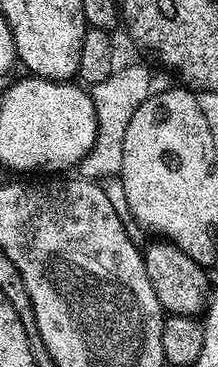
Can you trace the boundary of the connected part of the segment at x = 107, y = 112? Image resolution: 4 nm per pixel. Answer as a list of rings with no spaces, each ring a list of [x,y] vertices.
[[[142,65],[115,68],[105,81],[93,84],[90,94],[96,113],[96,139],[90,153],[80,162],[79,176],[93,181],[104,181],[119,176],[122,167],[123,142],[130,118],[152,93],[152,75]]]

